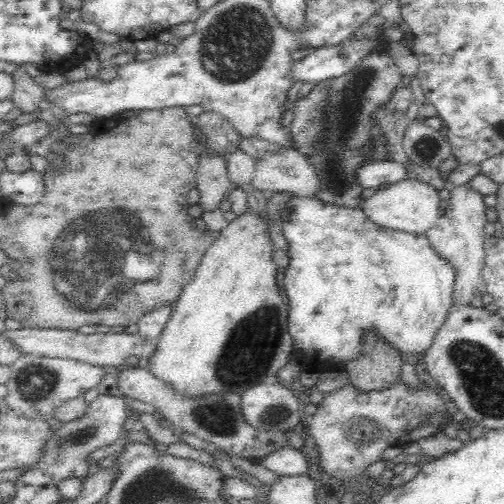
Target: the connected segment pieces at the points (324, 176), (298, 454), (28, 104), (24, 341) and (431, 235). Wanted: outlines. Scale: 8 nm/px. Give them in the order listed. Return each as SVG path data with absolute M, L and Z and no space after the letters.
M383 53L372 54L361 64L339 78L330 80L328 98L321 104L319 114L319 133L315 141L311 142L308 154L305 158L312 168L314 168L317 185L312 192L312 198L324 204L332 204L337 207L346 207L352 210L362 209L364 204L364 190L366 187L360 181L361 169L364 166L376 162L376 152L378 152L378 136L382 132L382 121L380 112L388 110L388 105L392 103L396 92L402 87L402 69L398 68L390 56Z
M280 448L260 458L262 466L276 476L302 476L309 473L309 462L300 449Z
M12 65L12 70L10 76L13 79L13 94L11 98L14 100L15 106L22 109L22 112L34 112L40 101L46 96L46 91L42 83L39 83L37 79L32 78L28 73L28 70L24 66L17 65L14 68Z
M24 328L20 330L4 330L12 335L20 345L22 352L36 351L44 356L61 356L72 360L88 361L92 364L109 366L119 371L136 358L152 358L160 352L160 335L150 336L142 331L126 334L126 332L106 332L84 334L76 330L60 328Z
M460 183L450 188L451 198L447 202L444 214L440 215L436 224L429 228L425 234L431 240L440 255L448 257L458 267L456 276L454 300L471 302L476 293L476 288L483 290L482 282L478 278L484 251L482 239L484 226L488 223L486 219L486 204L484 194L472 187L472 183Z

